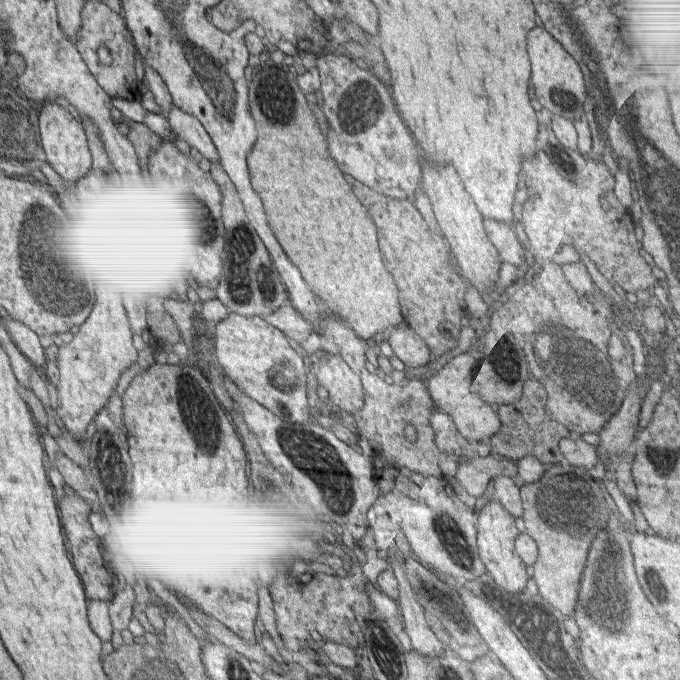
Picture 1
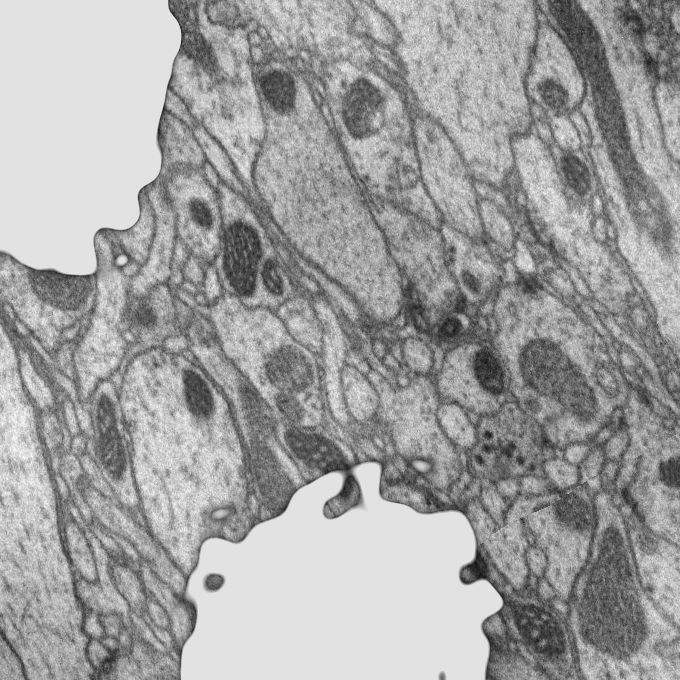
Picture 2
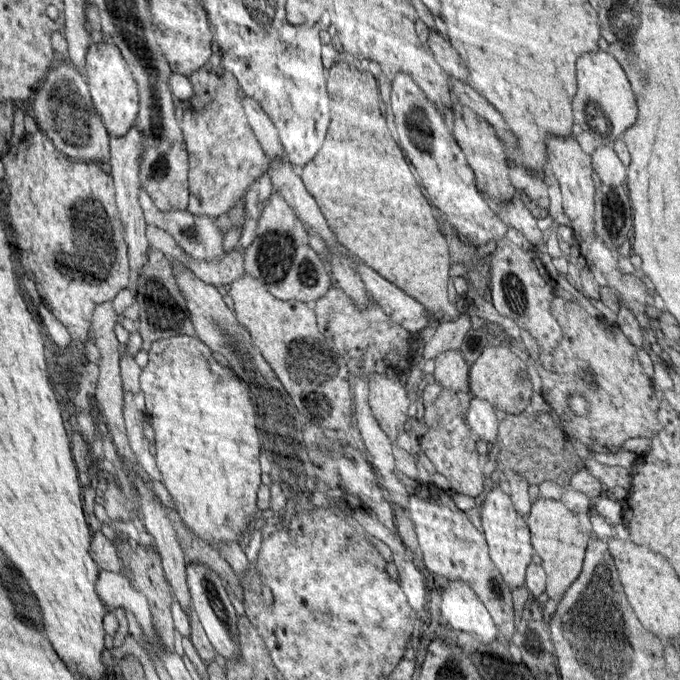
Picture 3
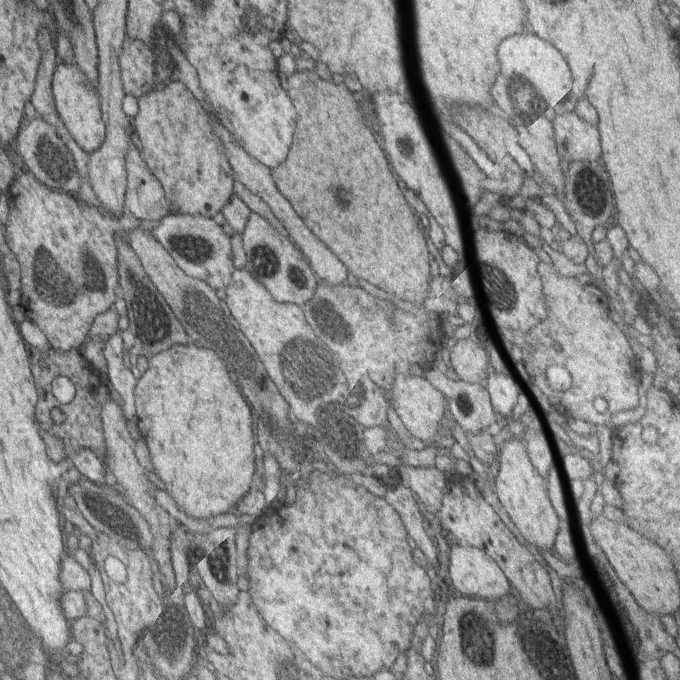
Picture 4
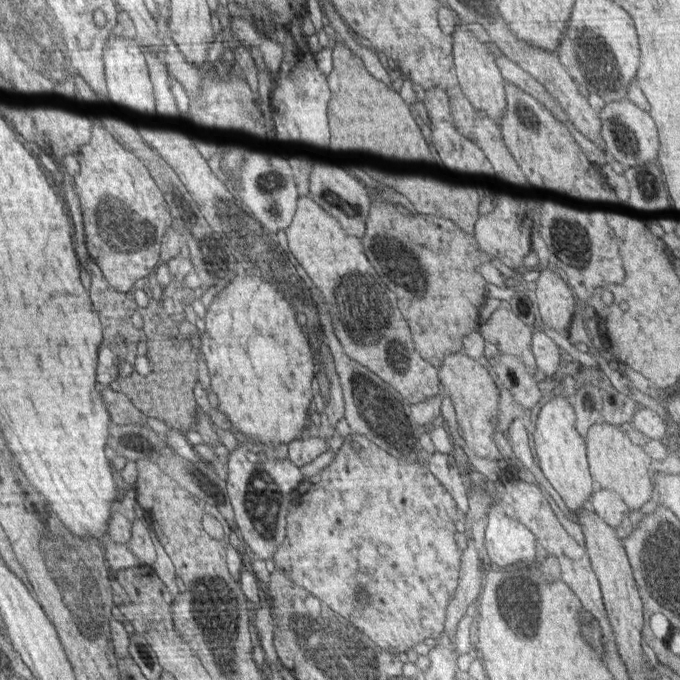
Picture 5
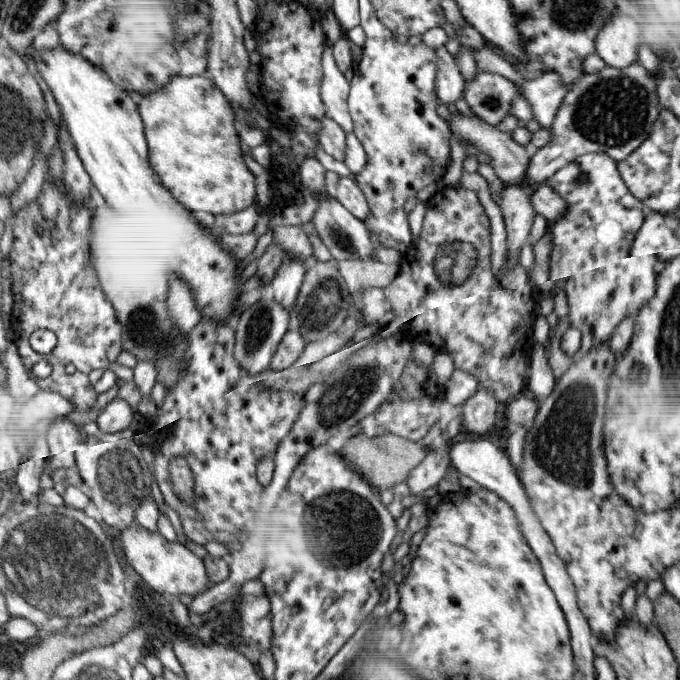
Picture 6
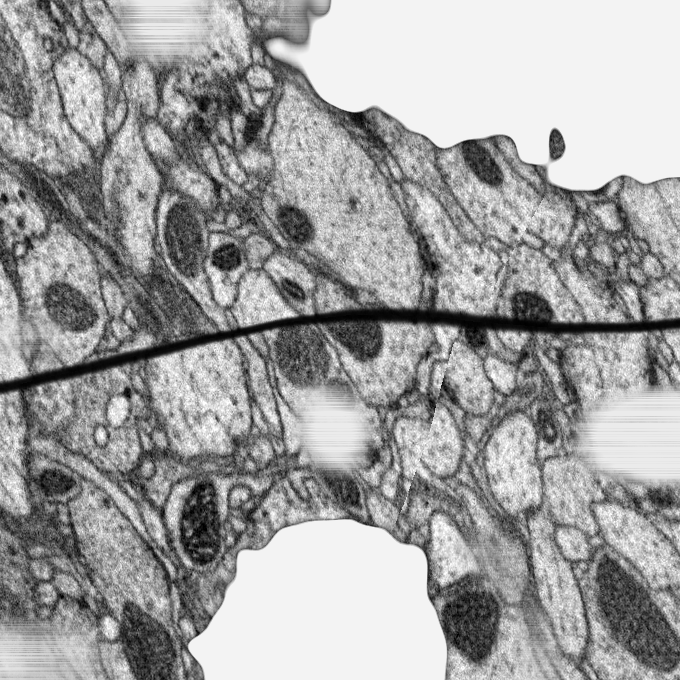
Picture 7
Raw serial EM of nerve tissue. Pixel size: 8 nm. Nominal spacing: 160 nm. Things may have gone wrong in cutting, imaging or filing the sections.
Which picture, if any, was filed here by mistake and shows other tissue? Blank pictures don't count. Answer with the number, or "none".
6

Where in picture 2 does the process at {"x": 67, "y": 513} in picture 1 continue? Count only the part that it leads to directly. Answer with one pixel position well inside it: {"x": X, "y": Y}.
{"x": 77, "y": 546}

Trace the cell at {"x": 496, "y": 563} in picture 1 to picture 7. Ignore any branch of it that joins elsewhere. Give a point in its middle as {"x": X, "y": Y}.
{"x": 515, "y": 477}

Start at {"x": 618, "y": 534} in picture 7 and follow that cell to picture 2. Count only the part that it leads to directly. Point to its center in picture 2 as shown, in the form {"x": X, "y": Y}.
{"x": 671, "y": 578}

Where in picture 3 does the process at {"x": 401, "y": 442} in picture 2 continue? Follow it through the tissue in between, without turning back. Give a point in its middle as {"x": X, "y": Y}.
{"x": 450, "y": 447}

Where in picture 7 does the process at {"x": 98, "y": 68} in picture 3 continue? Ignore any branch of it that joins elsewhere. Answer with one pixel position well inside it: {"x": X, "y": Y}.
{"x": 84, "y": 95}

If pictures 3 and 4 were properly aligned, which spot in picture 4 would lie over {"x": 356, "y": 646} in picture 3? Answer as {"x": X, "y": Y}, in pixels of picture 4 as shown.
{"x": 367, "y": 616}

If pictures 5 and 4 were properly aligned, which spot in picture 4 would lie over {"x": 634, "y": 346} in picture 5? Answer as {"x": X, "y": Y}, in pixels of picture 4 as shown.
{"x": 574, "y": 391}

